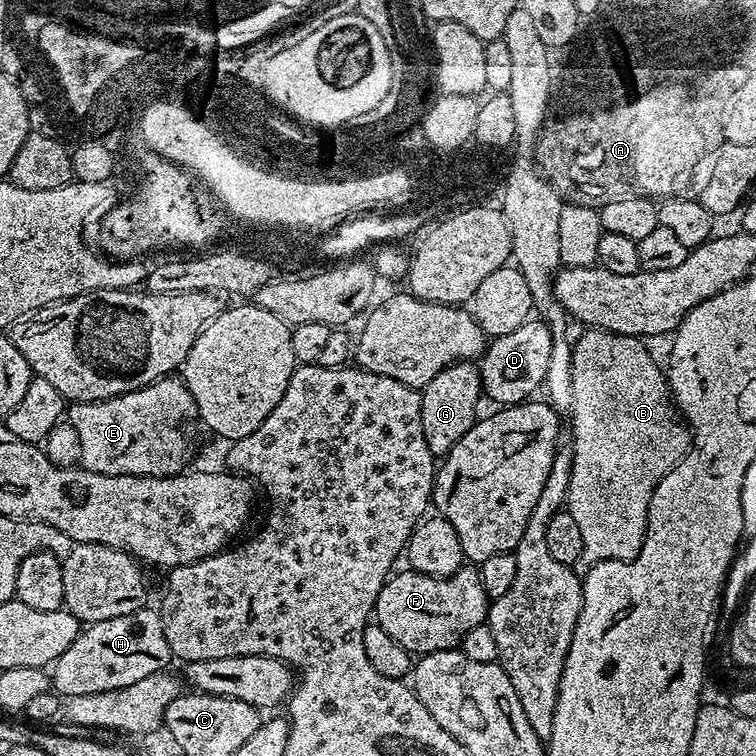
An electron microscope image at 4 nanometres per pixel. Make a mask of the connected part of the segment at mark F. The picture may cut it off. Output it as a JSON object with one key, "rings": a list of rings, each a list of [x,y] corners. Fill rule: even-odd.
{"rings":[[[462,566],[451,577],[427,576],[409,568],[403,571],[393,573],[379,591],[374,620],[410,654],[451,651],[463,634],[487,621],[490,597],[475,567]]]}

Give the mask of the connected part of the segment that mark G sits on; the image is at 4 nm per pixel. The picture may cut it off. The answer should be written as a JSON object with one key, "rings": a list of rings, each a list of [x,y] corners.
{"rings":[[[472,362],[449,364],[424,385],[420,392],[420,421],[426,446],[430,446],[433,457],[447,456],[448,451],[472,429],[478,419],[476,403],[479,400],[482,400],[480,370]]]}

